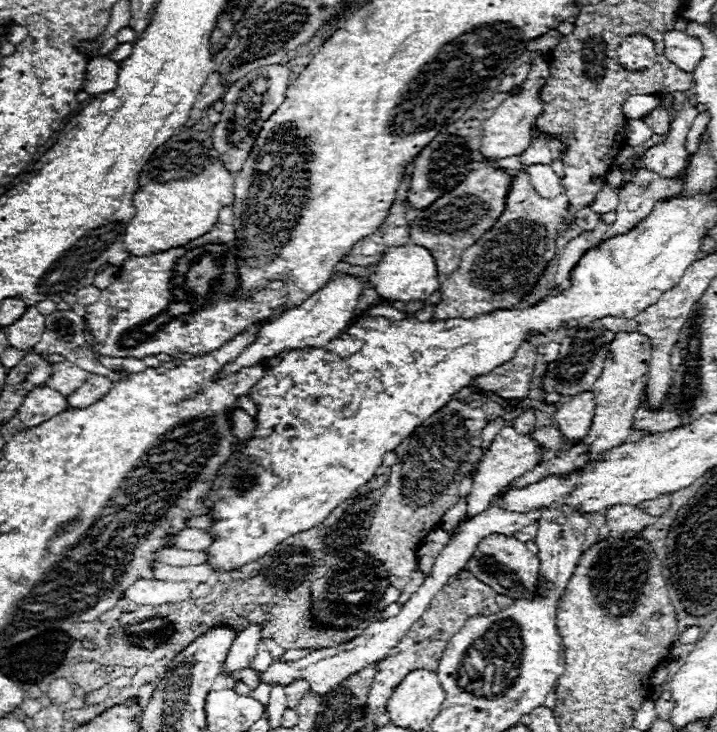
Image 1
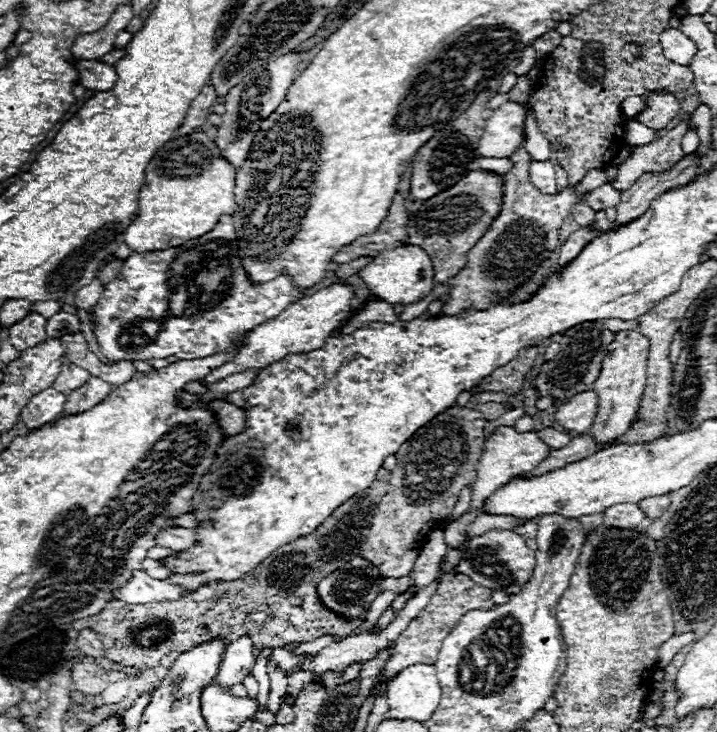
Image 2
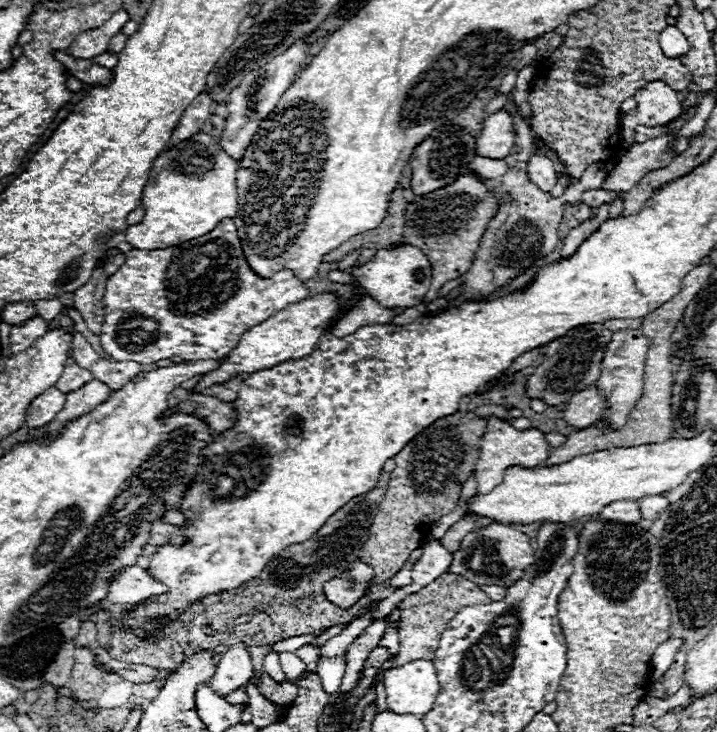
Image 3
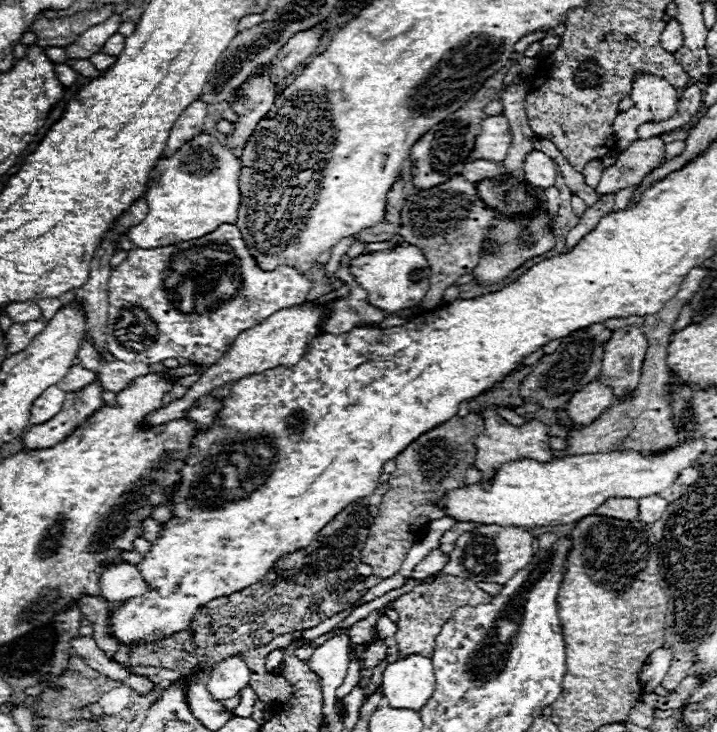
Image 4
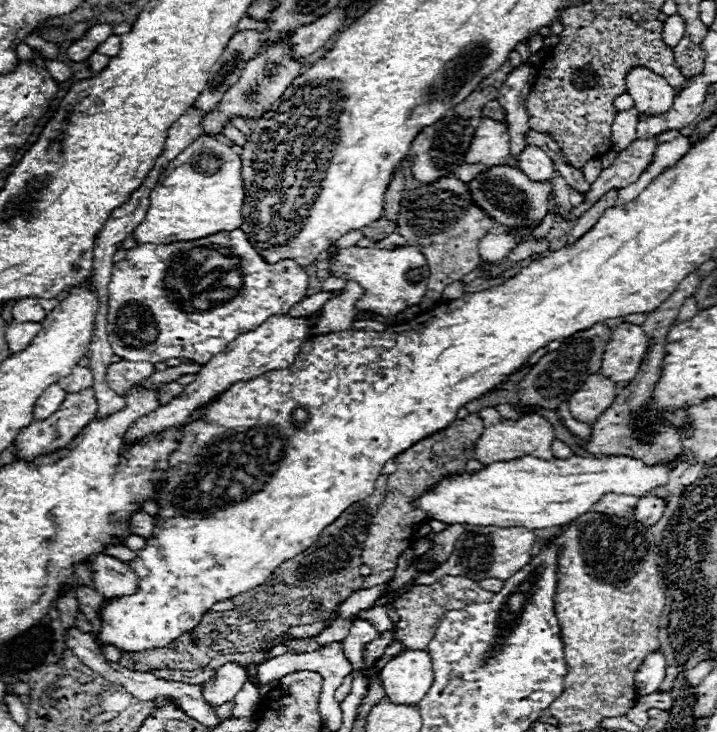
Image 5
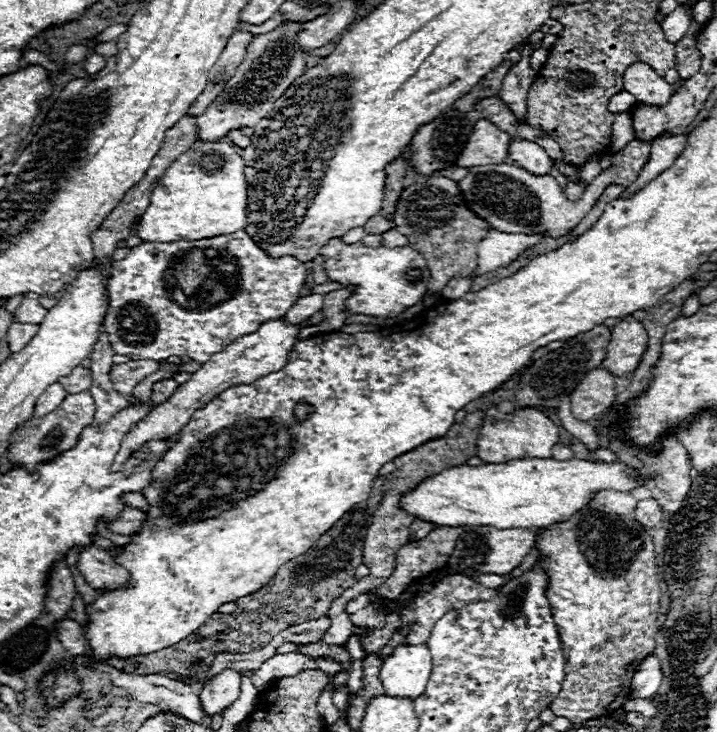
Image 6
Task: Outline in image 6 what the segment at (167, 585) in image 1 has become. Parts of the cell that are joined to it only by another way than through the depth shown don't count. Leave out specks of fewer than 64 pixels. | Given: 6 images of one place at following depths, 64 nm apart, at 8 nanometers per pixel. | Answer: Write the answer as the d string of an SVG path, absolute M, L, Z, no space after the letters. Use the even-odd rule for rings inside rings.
M90 546L88 550L80 552L78 570L94 590L124 588L130 578L126 568L116 564L110 554L96 546Z

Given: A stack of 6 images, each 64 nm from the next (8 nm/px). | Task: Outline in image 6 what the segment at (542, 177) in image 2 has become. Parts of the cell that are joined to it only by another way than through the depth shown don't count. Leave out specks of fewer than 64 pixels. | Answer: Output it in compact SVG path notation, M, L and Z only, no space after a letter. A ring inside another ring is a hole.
M528 140L510 142L510 162L514 162L516 166L520 166L536 176L550 174L554 168L550 156L538 144L528 142Z

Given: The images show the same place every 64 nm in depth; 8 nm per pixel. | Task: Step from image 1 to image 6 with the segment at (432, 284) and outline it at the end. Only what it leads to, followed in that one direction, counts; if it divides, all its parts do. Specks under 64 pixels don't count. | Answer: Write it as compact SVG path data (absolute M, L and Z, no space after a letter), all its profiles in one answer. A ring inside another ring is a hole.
M332 238L320 252L324 256L324 268L328 274L328 280L340 282L342 286L356 286L356 294L352 294L346 300L346 306L350 314L366 314L366 316L378 316L378 318L396 318L405 309L414 306L416 302L422 300L426 292L426 284L430 278L430 270L426 266L424 256L414 250L412 246L402 246L402 248L368 248L358 244L344 244L340 238Z

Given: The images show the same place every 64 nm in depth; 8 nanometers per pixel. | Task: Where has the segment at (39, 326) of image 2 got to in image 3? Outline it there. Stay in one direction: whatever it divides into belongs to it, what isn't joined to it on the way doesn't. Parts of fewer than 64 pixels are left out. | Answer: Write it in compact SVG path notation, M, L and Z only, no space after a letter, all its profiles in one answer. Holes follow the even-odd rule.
M34 316L32 320L26 320L22 324L14 324L10 332L10 348L14 354L30 348L40 336L44 336L48 330L48 320Z

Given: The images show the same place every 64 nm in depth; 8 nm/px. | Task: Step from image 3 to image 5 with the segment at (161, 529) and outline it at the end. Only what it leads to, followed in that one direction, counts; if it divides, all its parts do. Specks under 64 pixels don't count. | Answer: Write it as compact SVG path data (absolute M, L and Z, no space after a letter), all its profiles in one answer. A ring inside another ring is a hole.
M136 512L132 516L132 534L138 534L142 538L150 536L150 532L154 530L154 518L146 512Z

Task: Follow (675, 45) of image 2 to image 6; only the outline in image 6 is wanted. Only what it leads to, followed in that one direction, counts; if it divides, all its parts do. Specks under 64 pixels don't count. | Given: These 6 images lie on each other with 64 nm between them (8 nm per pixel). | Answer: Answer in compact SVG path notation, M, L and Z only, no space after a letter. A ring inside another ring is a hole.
M678 6L670 16L666 16L666 18L660 22L660 26L662 26L662 32L664 32L666 40L672 42L672 44L676 44L676 42L682 40L684 34L688 32L688 26L690 26L688 10L682 8L682 6Z

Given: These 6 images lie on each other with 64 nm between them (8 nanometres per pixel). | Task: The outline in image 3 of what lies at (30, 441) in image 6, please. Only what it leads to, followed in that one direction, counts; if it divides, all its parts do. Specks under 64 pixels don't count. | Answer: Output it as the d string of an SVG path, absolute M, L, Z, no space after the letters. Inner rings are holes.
M90 380L90 384L84 384L82 388L66 394L66 408L62 408L62 412L58 412L58 416L46 424L46 428L38 428L38 430L30 430L30 438L34 436L42 436L46 432L56 434L68 420L74 420L86 412L90 412L92 408L100 406L108 396L110 396L110 388L106 388L106 384L102 384L100 380Z

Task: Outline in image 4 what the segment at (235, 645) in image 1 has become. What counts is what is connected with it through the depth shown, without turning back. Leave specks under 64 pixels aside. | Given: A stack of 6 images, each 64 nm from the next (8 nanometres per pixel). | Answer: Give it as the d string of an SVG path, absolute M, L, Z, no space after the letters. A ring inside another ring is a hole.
M232 654L214 666L206 686L216 700L226 700L248 686L248 678L250 668L246 666L242 654Z

